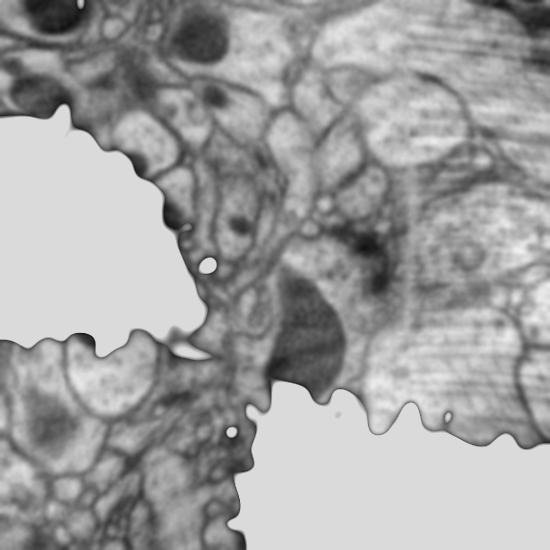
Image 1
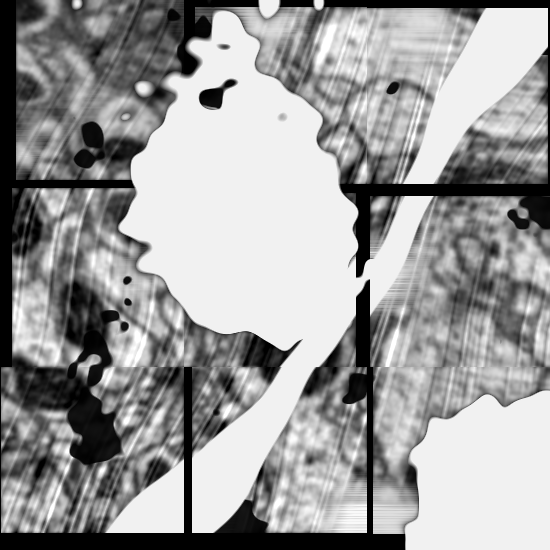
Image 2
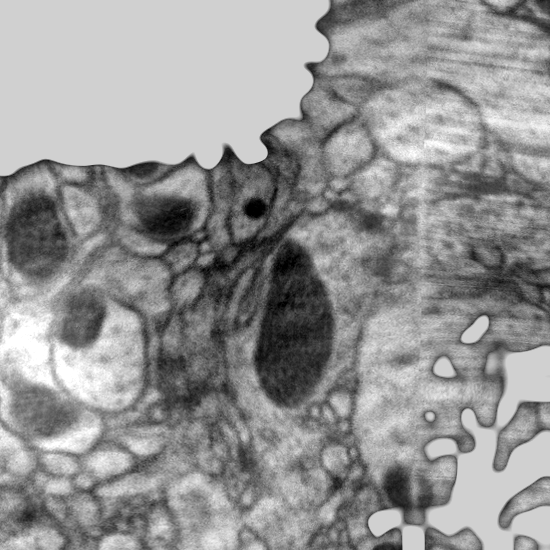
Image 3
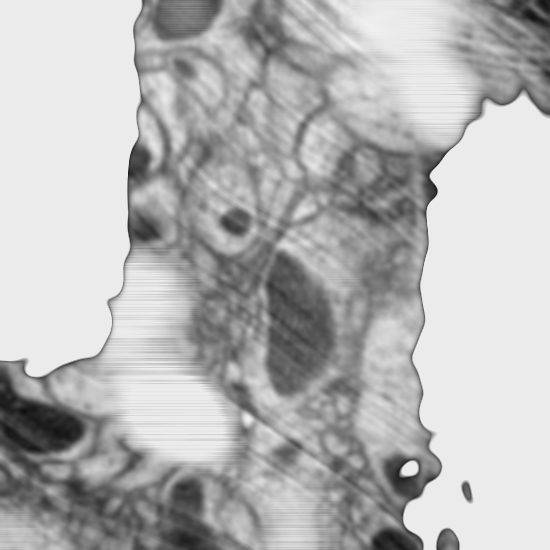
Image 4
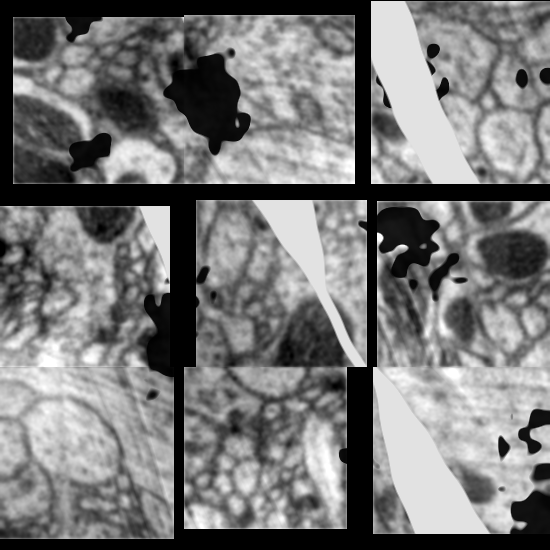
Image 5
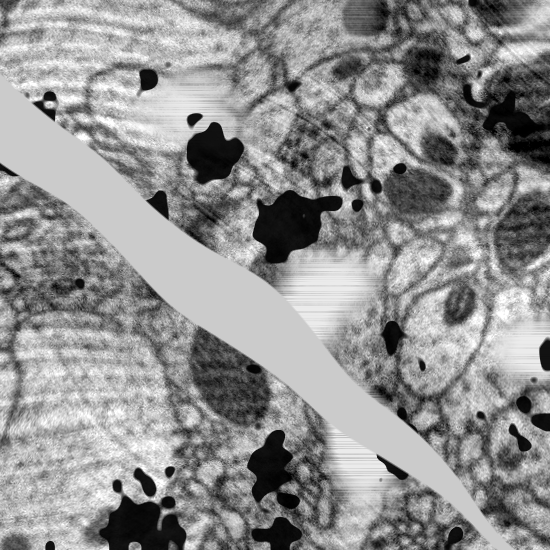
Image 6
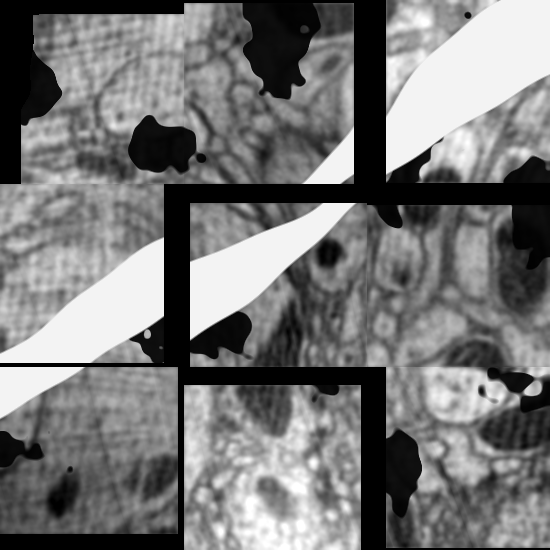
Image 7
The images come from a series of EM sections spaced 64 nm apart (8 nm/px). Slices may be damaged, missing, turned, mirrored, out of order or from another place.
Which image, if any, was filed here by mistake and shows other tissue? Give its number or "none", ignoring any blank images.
none

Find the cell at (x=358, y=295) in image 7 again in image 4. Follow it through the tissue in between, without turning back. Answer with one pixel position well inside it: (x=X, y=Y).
(x=206, y=266)

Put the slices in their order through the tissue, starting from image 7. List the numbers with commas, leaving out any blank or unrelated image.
7, 4, 2, 3, 1, 6, 5

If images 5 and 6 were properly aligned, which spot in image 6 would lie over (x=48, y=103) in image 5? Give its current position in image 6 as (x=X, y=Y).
(x=491, y=70)

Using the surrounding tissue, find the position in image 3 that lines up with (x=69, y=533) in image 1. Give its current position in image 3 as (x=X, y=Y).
(x=61, y=508)

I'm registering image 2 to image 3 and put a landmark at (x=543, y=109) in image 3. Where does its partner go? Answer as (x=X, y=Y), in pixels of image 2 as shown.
(x=536, y=121)

